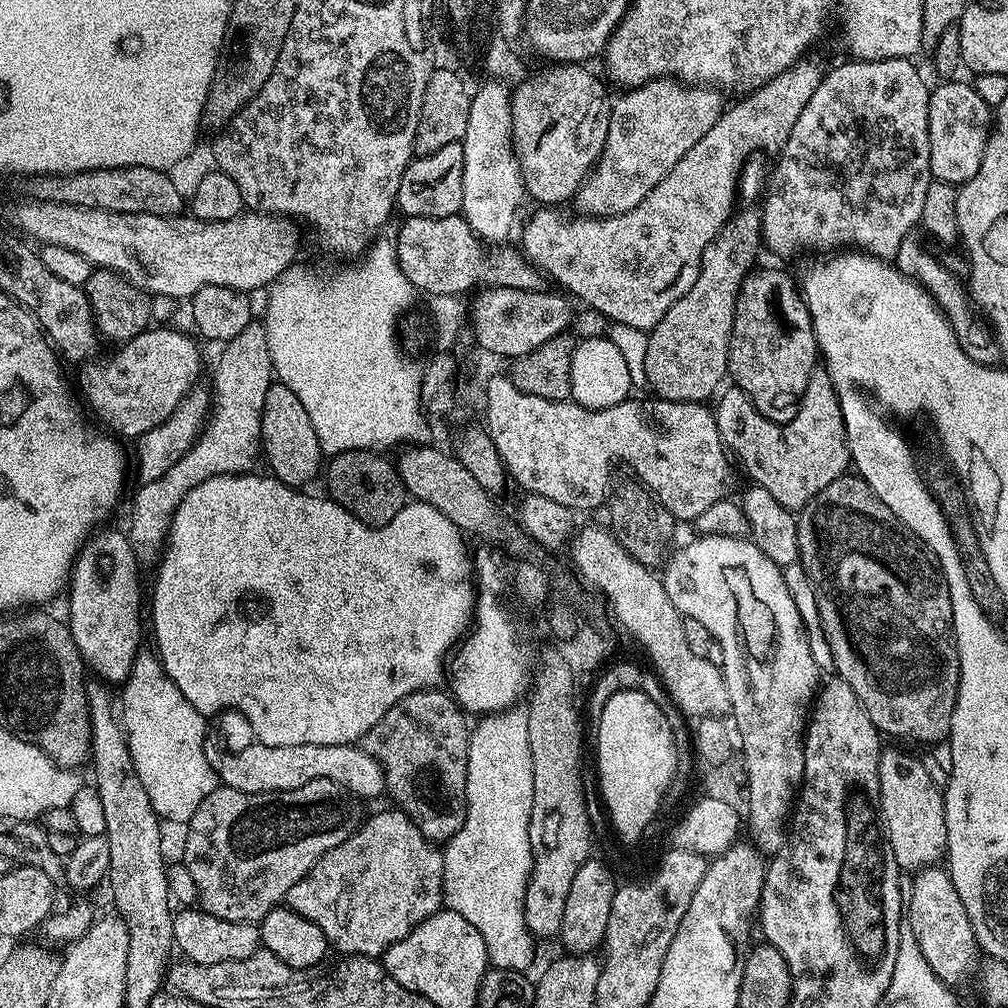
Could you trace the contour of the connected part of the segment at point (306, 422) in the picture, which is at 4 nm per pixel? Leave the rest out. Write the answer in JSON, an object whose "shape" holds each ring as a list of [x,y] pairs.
{"shape":[[[274,382],[268,388],[266,402],[262,410],[262,430],[260,431],[262,452],[268,455],[271,475],[292,488],[303,489],[316,475],[322,472],[322,453],[314,424],[306,414],[306,409],[297,394],[281,382]]]}

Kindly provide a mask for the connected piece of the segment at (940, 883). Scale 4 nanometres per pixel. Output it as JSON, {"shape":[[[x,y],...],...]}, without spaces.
{"shape":[[[943,867],[923,868],[911,877],[912,893],[906,896],[906,926],[914,930],[916,944],[922,958],[934,970],[934,974],[949,986],[957,986],[972,975],[977,975],[982,960],[982,949],[976,943],[974,926],[954,890],[954,882]]]}

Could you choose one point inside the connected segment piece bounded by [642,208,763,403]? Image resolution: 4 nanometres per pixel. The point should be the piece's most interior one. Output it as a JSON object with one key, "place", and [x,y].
{"place":[687,352]}

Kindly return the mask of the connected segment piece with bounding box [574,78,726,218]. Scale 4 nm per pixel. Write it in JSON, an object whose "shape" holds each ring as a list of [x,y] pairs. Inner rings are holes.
{"shape":[[[675,78],[651,80],[620,95],[624,96],[617,100],[615,97],[610,104],[606,146],[574,197],[575,211],[585,216],[617,216],[634,210],[634,206],[638,206],[638,202],[642,202],[642,198],[646,198],[646,194],[650,194],[650,190],[654,190],[654,186],[658,186],[658,182],[678,166],[686,150],[691,150],[694,142],[698,142],[698,138],[718,122],[726,107],[725,97],[717,89],[693,86]]]}

